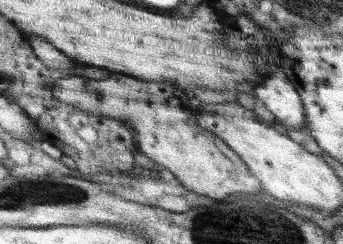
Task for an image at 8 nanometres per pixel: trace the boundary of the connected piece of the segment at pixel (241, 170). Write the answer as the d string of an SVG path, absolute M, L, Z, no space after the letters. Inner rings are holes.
M114 74L106 80L84 80L80 75L58 79L52 87L53 95L66 104L126 121L136 129L140 152L157 164L168 168L180 185L189 192L224 200L226 196L254 196L265 192L263 184L253 176L248 164L220 136L198 126L195 112L178 95L180 89L169 82L144 82L130 76Z

